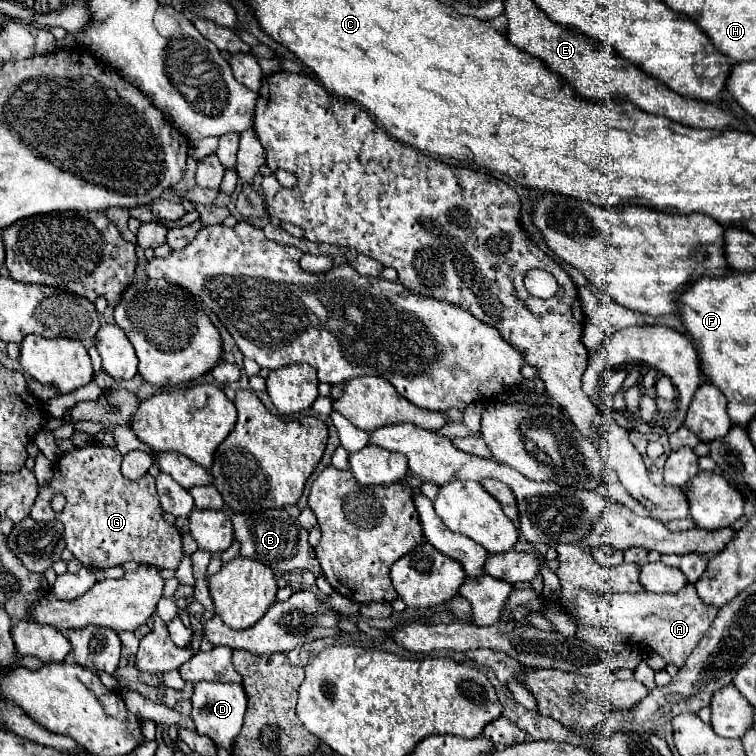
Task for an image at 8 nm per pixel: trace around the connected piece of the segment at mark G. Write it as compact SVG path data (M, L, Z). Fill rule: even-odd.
M86 444L82 448L74 448L66 454L62 454L56 464L54 464L54 476L46 486L40 486L38 498L32 506L30 516L36 522L46 522L46 520L60 520L64 524L64 540L66 548L88 568L98 570L98 568L108 568L108 566L120 566L128 560L134 560L138 564L152 564L158 568L170 568L176 570L184 552L182 552L182 536L176 530L174 524L166 522L162 518L162 506L156 494L156 484L154 476L148 472L138 478L138 480L128 480L120 472L120 462L122 454L116 448L108 448L102 444ZM62 492L66 496L66 508L56 514L50 508L50 498L54 494Z

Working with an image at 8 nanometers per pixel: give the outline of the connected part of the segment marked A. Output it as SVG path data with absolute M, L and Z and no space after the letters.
M688 584L676 594L654 594L654 592L614 594L610 596L610 604L606 596L592 596L590 592L580 592L568 614L570 616L574 614L576 620L582 620L588 626L612 624L630 640L630 644L636 646L642 644L644 648L654 648L656 652L662 654L666 662L672 662L680 668L680 664L684 664L692 648L696 648L704 632L714 622L718 608L706 604L696 594L696 588Z

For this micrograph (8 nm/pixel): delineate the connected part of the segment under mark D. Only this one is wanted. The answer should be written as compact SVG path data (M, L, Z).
M198 682L192 694L192 720L196 724L196 732L208 736L218 748L232 752L234 740L240 734L244 712L246 712L246 692L242 684L226 684L226 682Z

